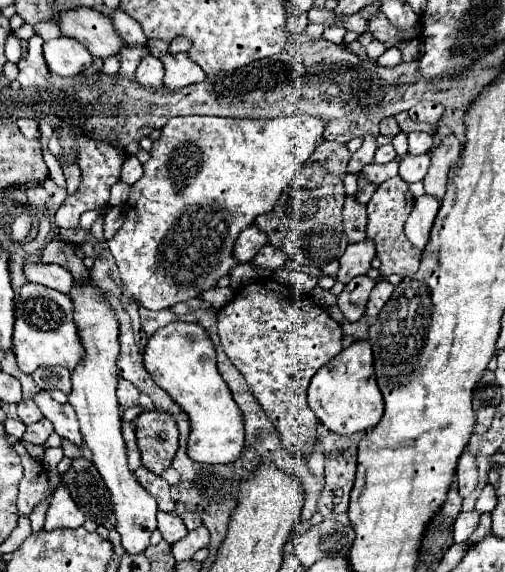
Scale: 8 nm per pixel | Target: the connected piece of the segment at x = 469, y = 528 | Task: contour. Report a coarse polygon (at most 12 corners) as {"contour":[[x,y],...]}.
{"contour":[[462,512],[454,522],[454,542],[468,542],[480,514]]}

